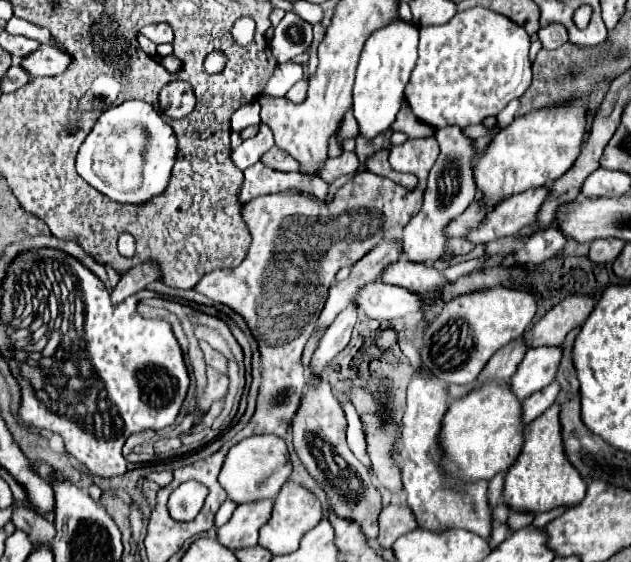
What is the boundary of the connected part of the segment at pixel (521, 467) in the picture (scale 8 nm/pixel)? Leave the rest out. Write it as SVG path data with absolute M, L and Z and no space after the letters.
M557 404L545 410L523 430L523 450L517 462L505 474L503 500L511 512L541 514L559 506L577 506L585 496L585 482L569 464L561 450L561 424L557 422Z

